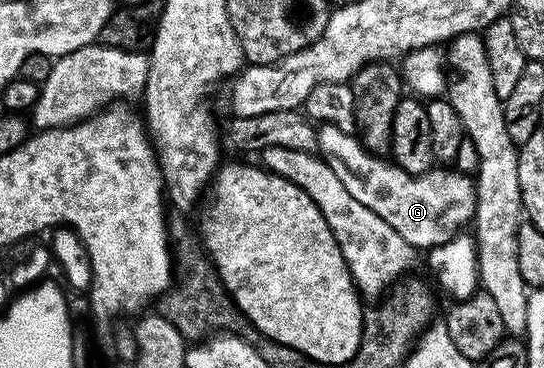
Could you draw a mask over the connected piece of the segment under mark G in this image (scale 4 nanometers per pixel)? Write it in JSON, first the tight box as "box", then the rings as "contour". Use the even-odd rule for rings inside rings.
{"box":[316,124,476,251],"contour":[[[332,124],[320,125],[317,128],[316,143],[319,156],[341,180],[342,187],[346,188],[358,203],[369,207],[370,211],[374,211],[379,218],[389,223],[394,231],[398,231],[418,251],[427,251],[448,242],[463,230],[461,228],[467,222],[469,224],[475,218],[476,186],[469,174],[446,167],[434,167],[422,174],[410,174],[399,165],[369,152],[355,134],[342,132]]]}

